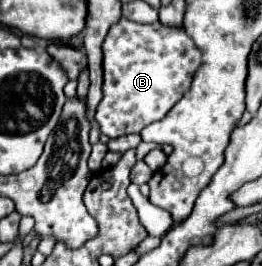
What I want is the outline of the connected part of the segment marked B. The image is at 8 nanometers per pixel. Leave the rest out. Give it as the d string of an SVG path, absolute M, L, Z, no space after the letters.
M121 18L109 28L103 42L103 100L95 114L101 132L119 138L161 120L191 86L199 64L201 52L183 28L167 28L159 22L137 24Z

